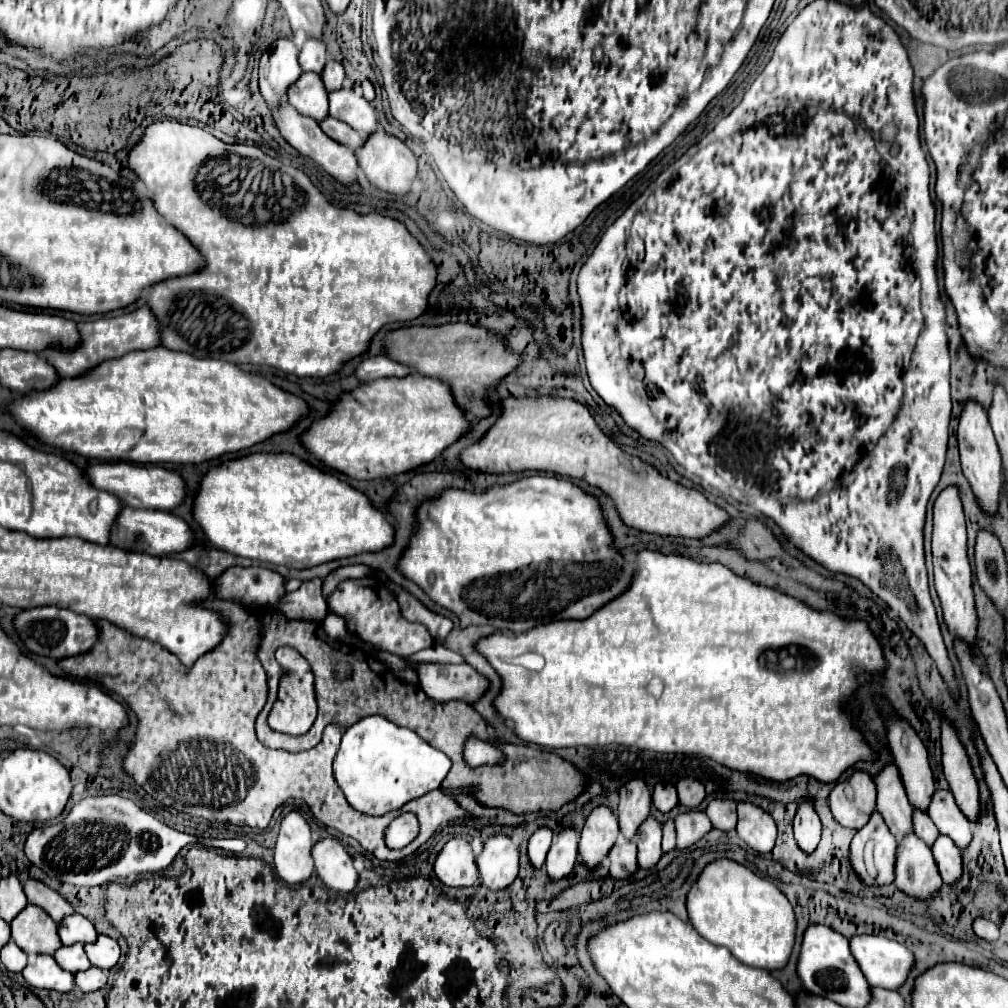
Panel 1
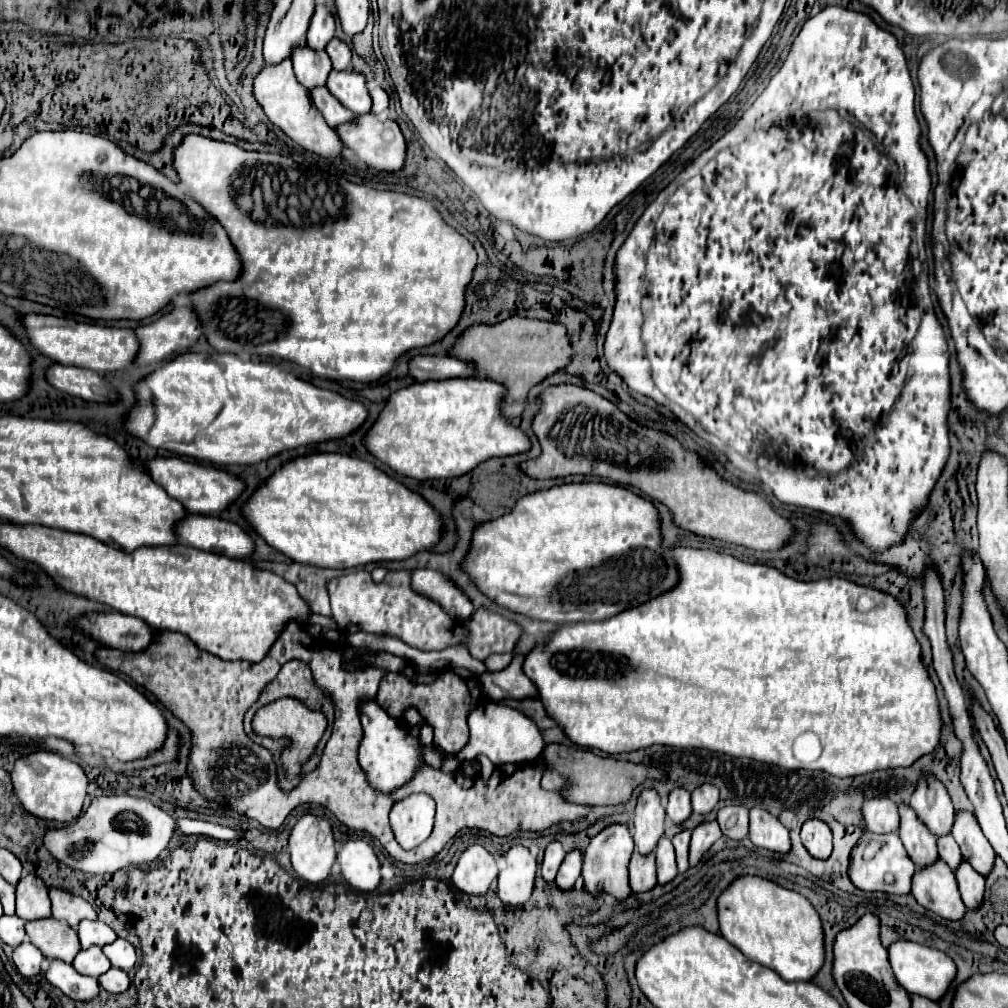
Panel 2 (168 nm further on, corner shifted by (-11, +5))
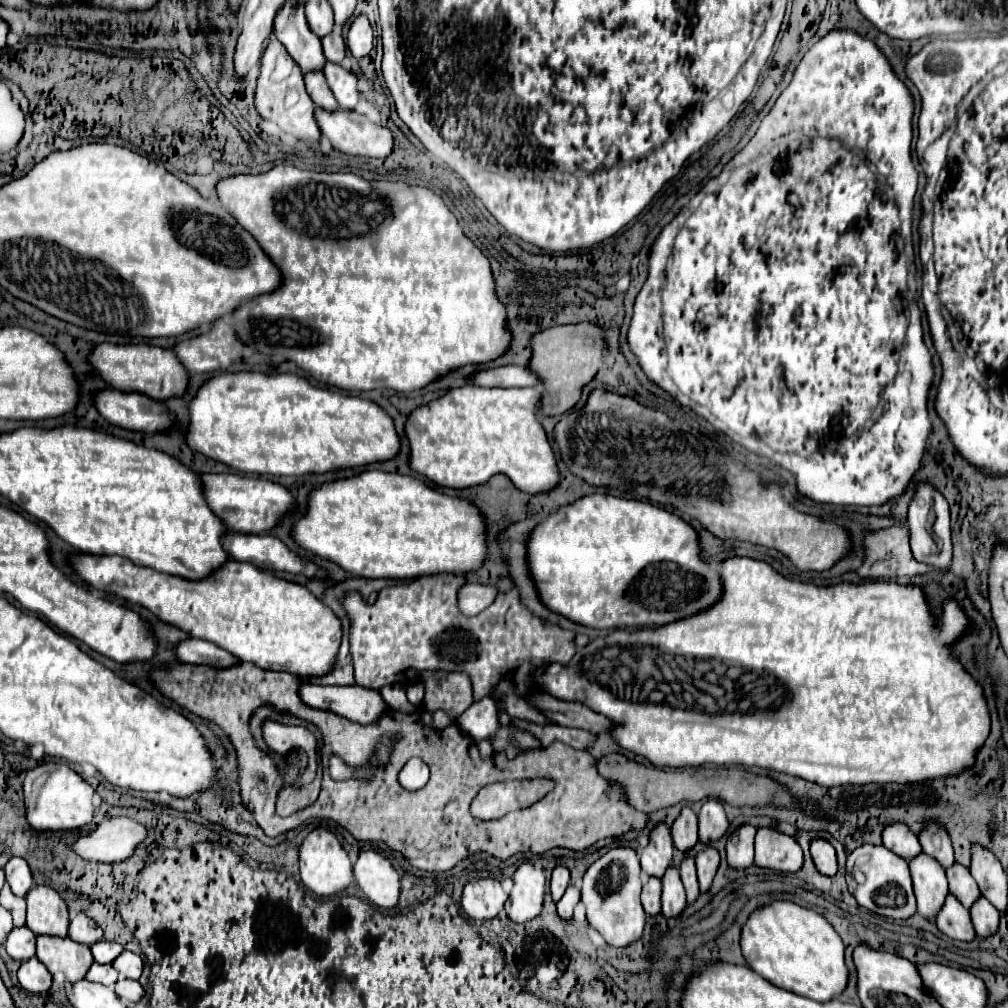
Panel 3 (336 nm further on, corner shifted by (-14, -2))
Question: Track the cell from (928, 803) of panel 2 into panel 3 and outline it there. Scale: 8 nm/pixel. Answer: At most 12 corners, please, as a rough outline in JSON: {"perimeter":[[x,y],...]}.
{"perimeter":[[922,831],[924,853],[944,869],[954,865],[946,831]]}

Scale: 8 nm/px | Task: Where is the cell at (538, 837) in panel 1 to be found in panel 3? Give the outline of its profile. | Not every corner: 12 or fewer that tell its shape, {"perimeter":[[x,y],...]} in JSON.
{"perimeter":[[556,867],[550,879],[554,903],[560,901],[568,885],[570,871]]}

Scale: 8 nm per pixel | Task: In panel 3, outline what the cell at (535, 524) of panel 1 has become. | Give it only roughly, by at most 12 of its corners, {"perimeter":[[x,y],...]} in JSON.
{"perimeter":[[614,495],[528,537],[544,605],[594,629],[710,609],[690,523]]}

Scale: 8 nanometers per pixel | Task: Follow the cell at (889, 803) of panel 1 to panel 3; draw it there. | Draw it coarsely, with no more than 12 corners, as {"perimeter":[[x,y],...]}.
{"perimeter":[[920,853],[910,863],[918,913],[934,921],[948,895],[946,873]]}

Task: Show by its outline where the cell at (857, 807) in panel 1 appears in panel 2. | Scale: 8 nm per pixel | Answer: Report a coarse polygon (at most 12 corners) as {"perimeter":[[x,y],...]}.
{"perimeter":[[871,798],[861,814],[869,832],[899,828],[897,804]]}

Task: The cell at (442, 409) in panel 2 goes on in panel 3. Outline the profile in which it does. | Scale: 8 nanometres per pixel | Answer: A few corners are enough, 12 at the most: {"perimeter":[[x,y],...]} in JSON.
{"perimeter":[[460,387],[406,421],[448,489],[558,487],[540,389]]}

